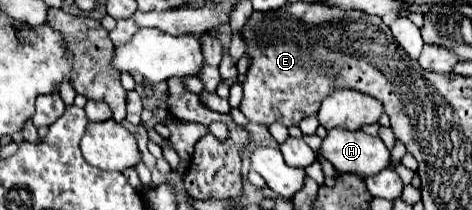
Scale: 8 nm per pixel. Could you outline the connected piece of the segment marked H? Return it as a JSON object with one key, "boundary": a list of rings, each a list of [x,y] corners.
{"boundary":[[[332,128],[322,142],[320,156],[328,158],[334,164],[336,172],[340,172],[340,174],[352,172],[352,174],[358,174],[358,176],[372,176],[372,174],[384,170],[386,166],[390,166],[390,150],[382,142],[382,138],[380,136],[370,136],[362,130]]]}

